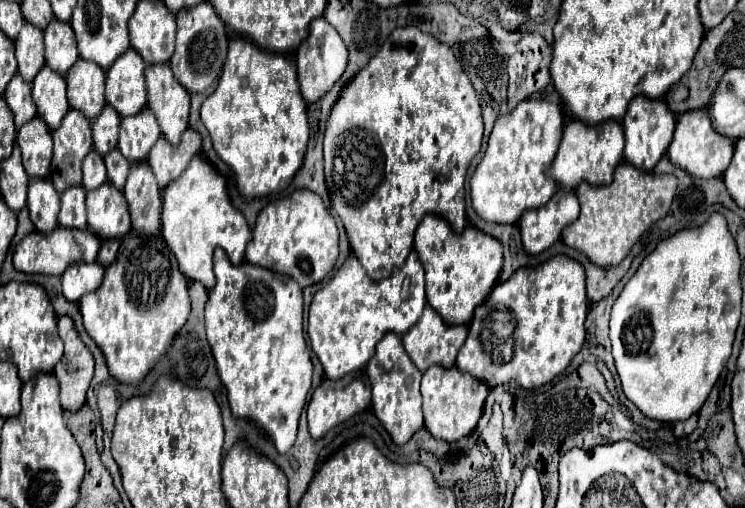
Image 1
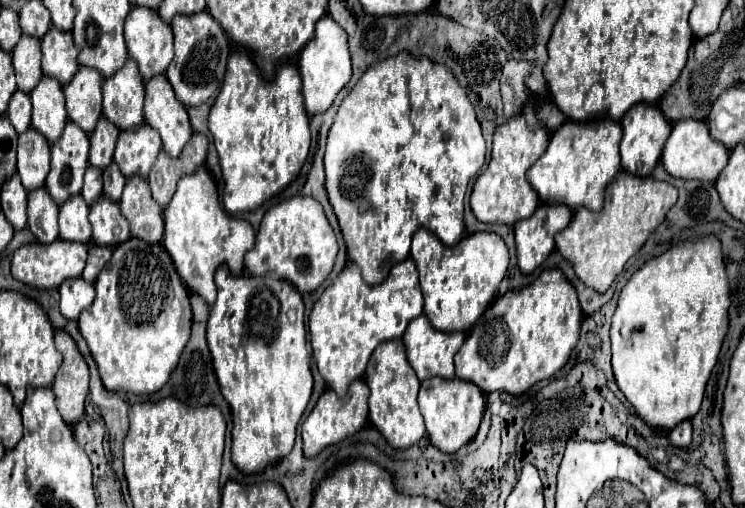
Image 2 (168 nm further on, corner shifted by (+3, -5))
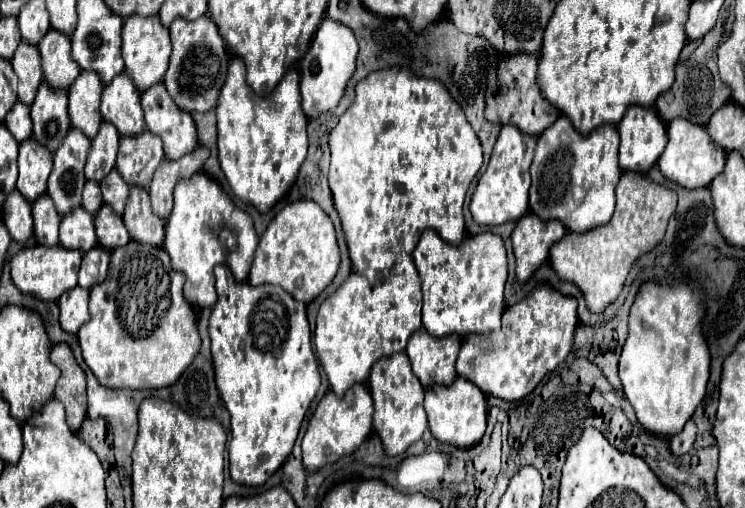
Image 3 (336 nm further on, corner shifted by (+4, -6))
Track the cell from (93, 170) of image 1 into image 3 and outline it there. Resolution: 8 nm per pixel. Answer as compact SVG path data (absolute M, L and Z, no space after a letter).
M87 181L85 191L83 191L83 209L95 215L101 209L101 205L103 205L103 199L101 199L99 185L95 181Z

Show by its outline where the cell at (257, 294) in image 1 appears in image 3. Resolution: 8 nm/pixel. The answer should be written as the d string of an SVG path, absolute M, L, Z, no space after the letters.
M223 263L215 267L215 279L219 301L211 311L209 335L215 383L221 401L231 415L229 471L231 479L239 485L263 485L289 457L299 427L319 389L319 365L311 347L311 331L305 313L305 303L297 301L295 317L295 299L285 289L277 285L253 287L245 281L235 281L229 267Z

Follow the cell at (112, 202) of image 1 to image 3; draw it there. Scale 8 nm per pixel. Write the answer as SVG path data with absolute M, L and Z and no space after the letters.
M103 205L95 215L95 229L97 229L99 245L107 251L125 247L125 243L129 243L129 233L123 219L115 215L113 209L107 205Z

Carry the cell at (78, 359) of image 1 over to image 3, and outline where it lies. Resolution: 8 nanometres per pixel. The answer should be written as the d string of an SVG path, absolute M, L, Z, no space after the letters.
M65 343L53 345L51 361L59 367L61 377L55 387L55 399L65 405L67 425L71 431L79 431L83 419L87 417L87 393L85 393L85 373L77 365L71 349Z

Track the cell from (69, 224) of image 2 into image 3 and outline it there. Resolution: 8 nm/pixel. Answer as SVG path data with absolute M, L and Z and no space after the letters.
M83 207L71 211L61 219L59 227L61 245L67 249L89 251L97 245L97 235L93 231L93 215L89 215Z

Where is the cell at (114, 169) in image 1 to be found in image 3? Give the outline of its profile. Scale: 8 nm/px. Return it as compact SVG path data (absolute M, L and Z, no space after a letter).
M115 169L101 181L101 191L103 191L103 201L109 207L113 207L117 215L123 215L123 207L129 197L129 185L121 179L121 175Z

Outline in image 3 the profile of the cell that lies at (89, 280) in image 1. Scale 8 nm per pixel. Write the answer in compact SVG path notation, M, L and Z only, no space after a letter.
M73 287L59 297L59 309L61 309L59 323L67 333L77 333L81 323L89 321L87 301L89 301L89 291L83 287Z

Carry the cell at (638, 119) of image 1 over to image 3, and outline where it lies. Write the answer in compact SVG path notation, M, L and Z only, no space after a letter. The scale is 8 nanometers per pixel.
M633 105L625 111L617 129L621 135L619 167L623 171L647 173L667 145L665 123L657 111L653 107Z

